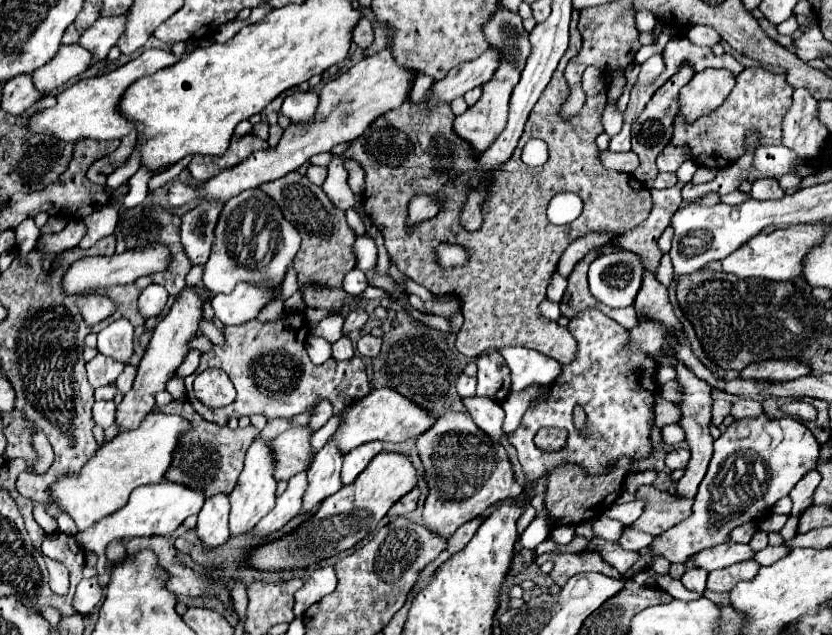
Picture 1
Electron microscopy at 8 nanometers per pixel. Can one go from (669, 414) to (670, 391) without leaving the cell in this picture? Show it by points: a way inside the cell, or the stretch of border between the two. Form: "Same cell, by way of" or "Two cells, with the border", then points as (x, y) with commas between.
Two cells, with the border (659, 390), (664, 400), (668, 400), (668, 402), (672, 402), (676, 405)

